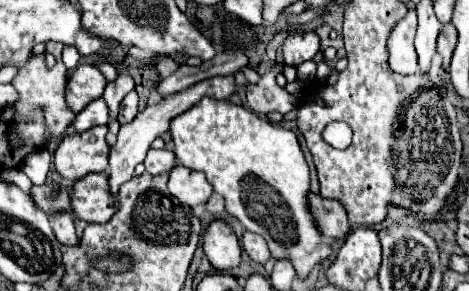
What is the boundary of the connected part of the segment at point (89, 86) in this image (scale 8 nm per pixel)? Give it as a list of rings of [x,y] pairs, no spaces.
[[[79,64],[69,82],[67,82],[67,92],[65,92],[65,100],[67,106],[77,114],[81,112],[91,100],[99,98],[105,90],[105,76],[99,72],[97,66],[91,64]]]

